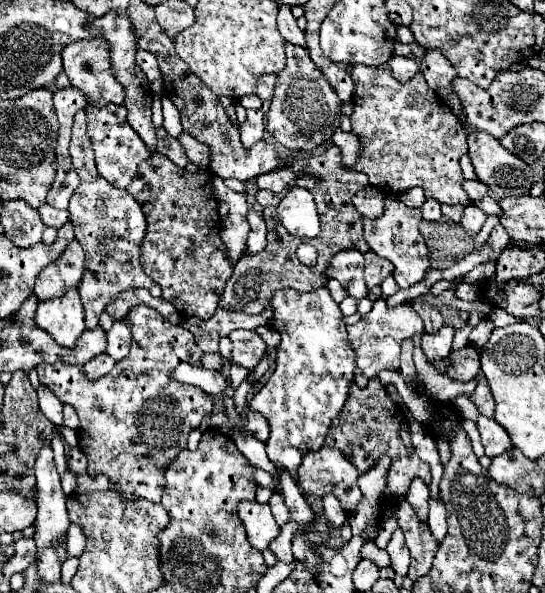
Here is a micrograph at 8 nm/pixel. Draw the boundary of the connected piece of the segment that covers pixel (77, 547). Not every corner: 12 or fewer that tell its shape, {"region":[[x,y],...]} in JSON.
{"region":[[79,525],[69,527],[67,555],[81,555],[85,537]]}

